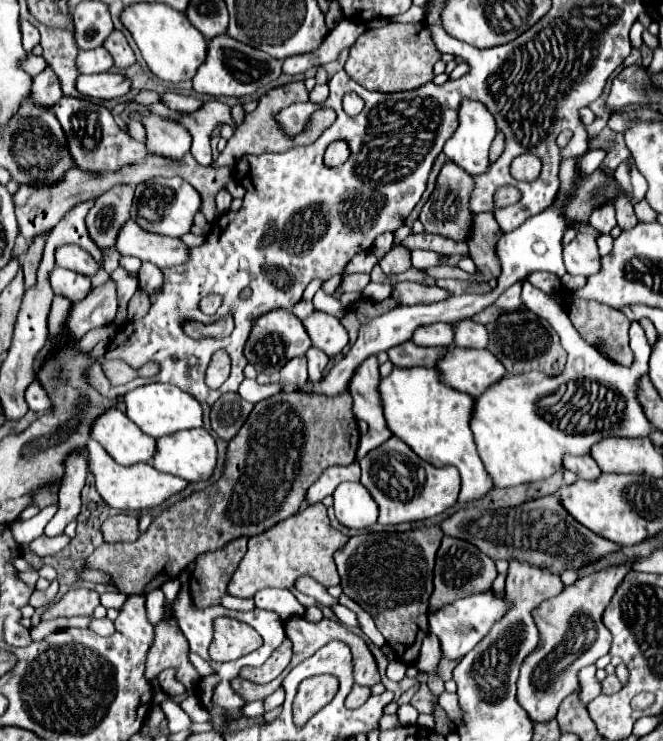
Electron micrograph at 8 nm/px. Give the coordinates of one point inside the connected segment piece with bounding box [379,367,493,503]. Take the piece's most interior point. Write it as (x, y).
(433, 420)

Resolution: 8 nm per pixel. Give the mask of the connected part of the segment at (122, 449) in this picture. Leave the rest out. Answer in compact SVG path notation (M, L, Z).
M117 407L107 409L93 421L91 439L99 441L103 449L121 465L151 461L151 453L155 453L155 439L147 437Z

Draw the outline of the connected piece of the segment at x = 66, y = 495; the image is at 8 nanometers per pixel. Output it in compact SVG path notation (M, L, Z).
M77 449L67 455L65 459L65 475L59 487L59 509L55 517L47 523L44 534L55 537L64 532L67 523L71 523L81 511L81 489L87 477L87 455L83 449Z

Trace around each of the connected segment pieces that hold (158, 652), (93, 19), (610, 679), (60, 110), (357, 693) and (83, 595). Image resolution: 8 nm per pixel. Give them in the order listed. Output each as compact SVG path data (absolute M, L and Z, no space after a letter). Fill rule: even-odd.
M171 619L171 623L159 623L155 625L155 639L147 653L147 669L145 677L147 681L153 681L161 671L173 667L177 669L177 677L187 689L193 689L199 683L199 673L187 659L187 639L177 627L177 621Z
M83 1L73 11L73 25L75 25L75 45L81 51L101 47L105 39L113 31L111 17L105 5L99 1Z
M607 675L607 677L601 681L601 687L603 687L603 693L605 693L605 695L611 695L611 693L617 693L623 685L619 683L617 675Z
M63 97L55 109L53 109L57 121L61 123L65 137L67 137L67 147L73 159L73 165L77 169L89 171L89 173L103 173L103 171L119 171L125 165L135 165L145 161L149 155L149 149L145 143L137 143L133 137L125 137L115 123L113 115L109 109L95 105L85 99L73 99L73 97Z
M355 685L355 687L353 687L353 691L349 693L349 697L347 697L345 705L347 705L349 709L357 709L357 707L361 707L369 697L371 697L371 689L369 689L369 687Z
M79 587L67 591L57 603L47 607L41 619L57 619L57 617L75 617L75 615L93 615L93 609L99 605L99 593Z

